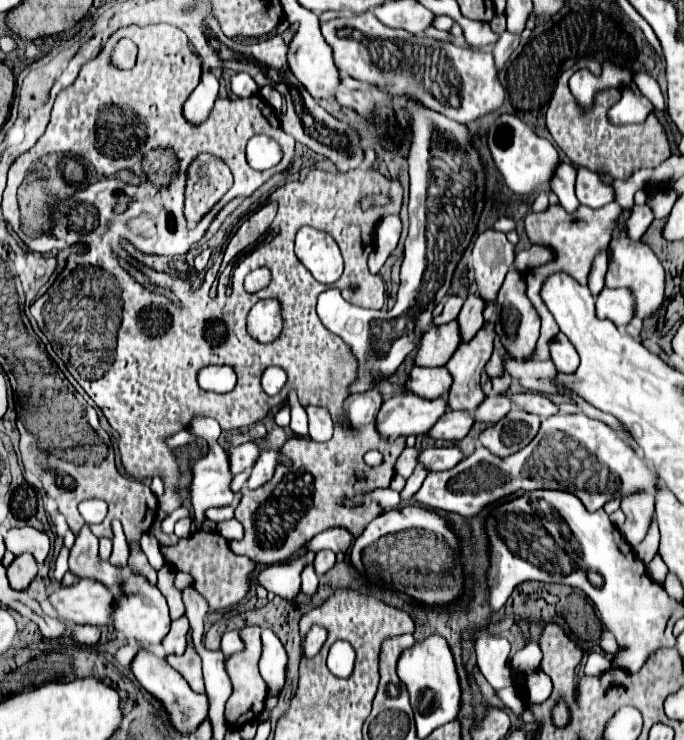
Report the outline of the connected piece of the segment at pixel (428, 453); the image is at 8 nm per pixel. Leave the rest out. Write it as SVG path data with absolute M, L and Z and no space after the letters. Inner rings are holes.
M432 447L424 449L418 455L418 461L428 469L428 471L448 471L456 463L464 459L462 451L458 447Z

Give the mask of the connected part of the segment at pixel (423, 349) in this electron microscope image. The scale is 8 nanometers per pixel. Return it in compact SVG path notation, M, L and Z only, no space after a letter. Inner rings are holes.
M456 321L448 325L430 327L422 339L414 357L414 365L418 367L442 367L448 363L452 353L458 349L460 333L456 329Z

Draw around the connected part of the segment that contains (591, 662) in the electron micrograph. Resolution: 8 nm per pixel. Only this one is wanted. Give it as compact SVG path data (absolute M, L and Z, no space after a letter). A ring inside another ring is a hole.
M590 653L584 671L586 671L586 675L596 676L600 673L606 673L608 667L612 667L610 659L606 659L602 653Z

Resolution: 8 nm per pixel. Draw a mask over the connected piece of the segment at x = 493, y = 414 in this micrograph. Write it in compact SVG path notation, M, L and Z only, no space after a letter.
M488 395L476 409L474 409L474 421L484 423L496 423L500 421L508 411L512 409L512 401L506 395Z

